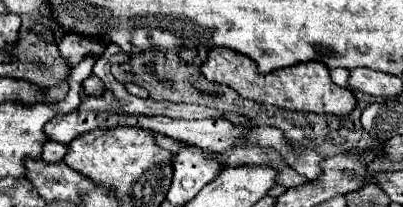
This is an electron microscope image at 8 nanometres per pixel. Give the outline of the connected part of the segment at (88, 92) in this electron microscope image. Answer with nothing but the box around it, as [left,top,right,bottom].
[82,74,104,98]

